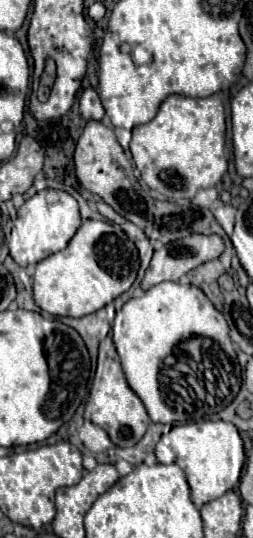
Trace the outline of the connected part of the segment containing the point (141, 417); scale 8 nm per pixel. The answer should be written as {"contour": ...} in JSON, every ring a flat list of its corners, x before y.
{"contour":[[106,336,100,342,98,368,94,374,90,398,86,402,86,418,92,420,102,430,106,430,106,434,110,436,114,446,118,446,118,448,130,448,130,446,138,444,150,426,150,418,148,418,148,412,144,408,142,400,136,396,136,392,126,382,118,352,116,352,110,336]]}

